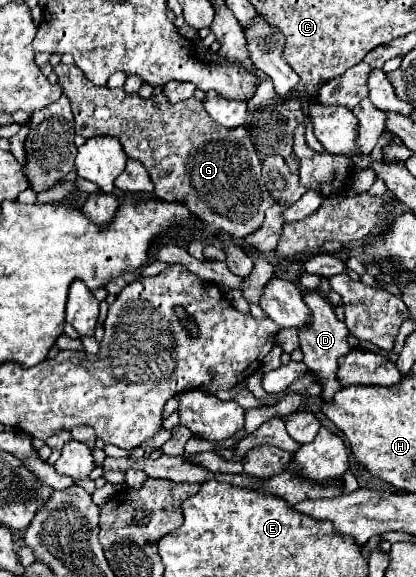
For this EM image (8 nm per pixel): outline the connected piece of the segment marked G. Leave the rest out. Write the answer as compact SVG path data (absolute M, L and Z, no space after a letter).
M57 64L55 72L59 76L59 84L63 92L71 100L71 110L75 116L75 132L83 138L93 136L115 136L121 140L125 154L133 160L139 160L153 184L155 196L167 202L183 202L191 214L205 220L207 224L225 230L225 234L233 238L245 238L253 234L265 216L265 210L273 206L277 200L269 194L261 180L261 158L251 142L247 126L239 126L233 130L225 130L211 120L207 110L203 108L203 100L183 100L179 104L171 104L163 92L153 94L151 98L143 100L137 92L125 92L123 88L111 90L107 86L95 86L91 80L77 66Z

